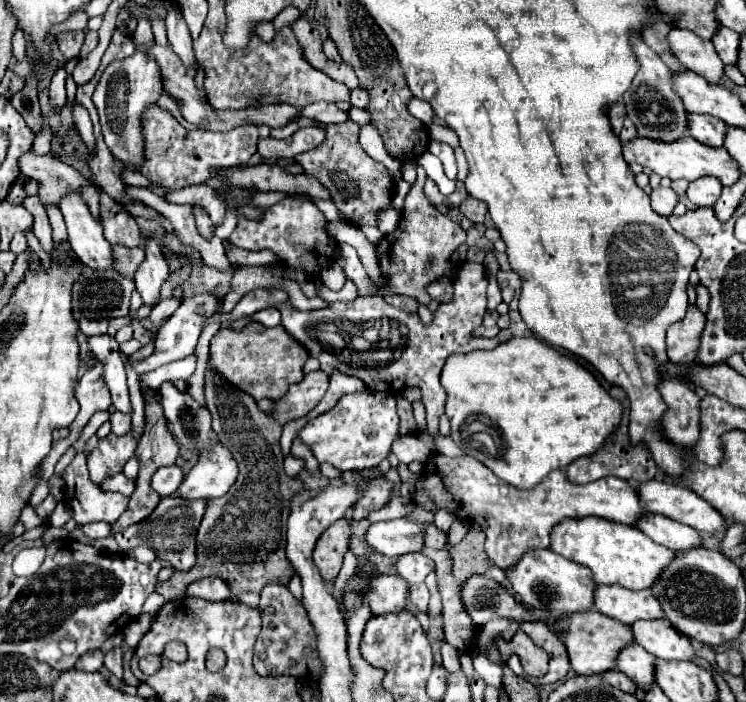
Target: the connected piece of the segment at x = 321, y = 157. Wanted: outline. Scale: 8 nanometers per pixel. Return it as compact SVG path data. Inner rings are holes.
M354 121L346 123L320 123L326 131L326 139L312 151L296 155L296 163L302 165L304 173L320 179L330 191L340 213L350 217L356 225L376 225L376 213L384 209L394 195L394 183L384 163L374 161L358 143L360 127Z

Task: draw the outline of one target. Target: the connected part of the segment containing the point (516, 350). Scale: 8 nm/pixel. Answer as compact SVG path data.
M512 337L490 351L454 353L442 369L440 383L448 395L446 415L452 423L450 437L454 443L466 455L492 469L500 479L524 491L534 489L552 469L564 469L574 459L598 451L622 417L620 403L604 391L590 371L536 337Z

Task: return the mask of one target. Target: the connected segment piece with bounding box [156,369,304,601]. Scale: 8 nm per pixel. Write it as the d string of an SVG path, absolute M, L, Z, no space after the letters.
M206 369L204 397L214 417L212 427L216 427L220 443L230 449L240 473L226 495L208 499L206 503L206 513L198 527L196 565L190 571L174 571L166 583L156 585L156 591L166 599L180 599L194 579L214 575L226 581L230 599L238 601L238 595L246 591L260 593L272 583L288 585L292 565L286 557L284 525L288 519L290 495L304 485L282 471L284 457L278 445L282 425L272 415L260 411L248 393L230 385L214 369Z

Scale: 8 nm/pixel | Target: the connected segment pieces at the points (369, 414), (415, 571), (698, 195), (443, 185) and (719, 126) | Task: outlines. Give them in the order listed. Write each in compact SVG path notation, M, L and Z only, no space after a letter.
M366 389L362 393L350 393L342 397L334 409L308 421L298 431L298 439L314 451L318 463L330 463L338 471L364 471L376 467L382 459L386 459L396 431L398 413L394 397L388 393Z
M406 553L396 563L396 571L408 583L420 583L420 581L424 581L432 567L434 567L434 561L428 559L428 557L424 557L422 553Z
M706 175L692 181L686 195L696 207L712 207L712 203L716 203L722 195L722 183L716 177Z
M426 151L426 153L422 153L422 155L418 157L418 165L424 167L424 171L428 173L428 177L440 187L440 193L442 193L442 195L450 195L450 193L454 191L456 183L450 181L450 179L444 175L444 169L442 169L440 159L436 159L430 151Z
M688 113L686 127L688 127L688 135L698 139L700 143L706 143L710 147L722 147L726 135L726 123L720 123L720 119L712 115Z

